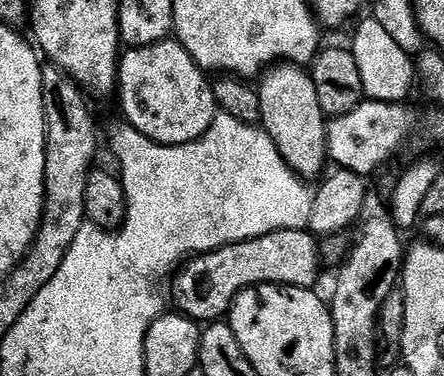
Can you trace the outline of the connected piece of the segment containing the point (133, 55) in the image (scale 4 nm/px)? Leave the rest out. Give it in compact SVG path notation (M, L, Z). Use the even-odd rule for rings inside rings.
M177 41L129 48L118 61L117 99L126 122L166 147L196 141L219 114L207 72Z

